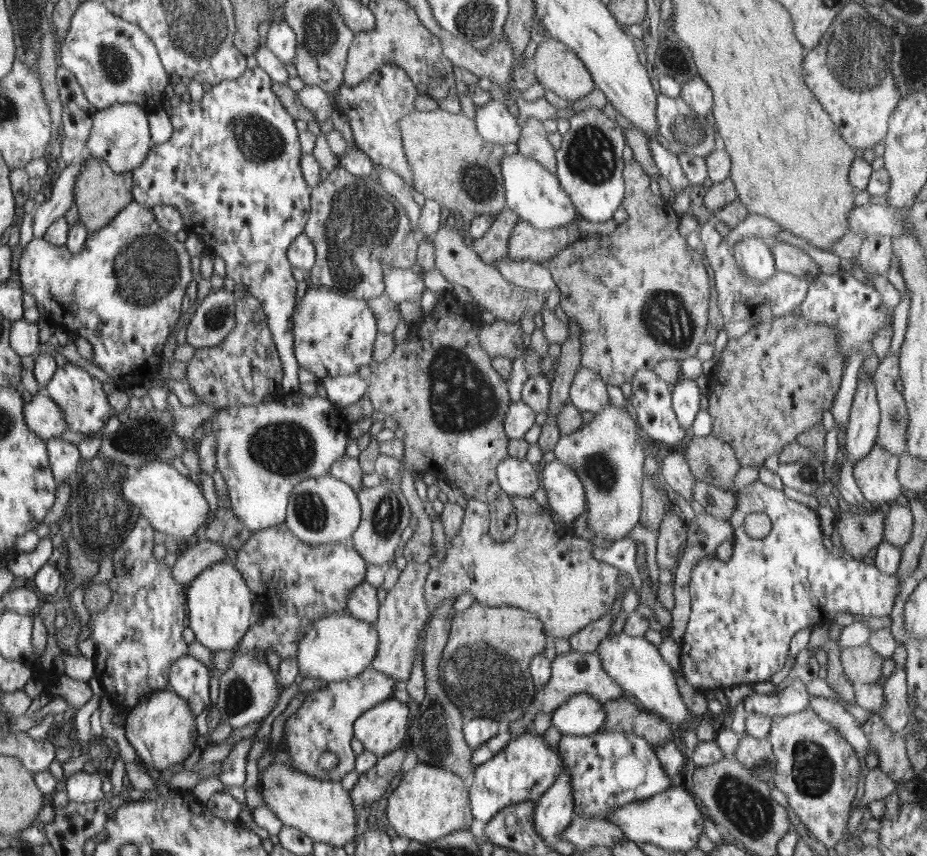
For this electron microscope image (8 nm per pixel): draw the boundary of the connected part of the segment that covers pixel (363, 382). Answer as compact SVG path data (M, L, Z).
M358 373L328 377L318 382L324 386L330 403L343 409L357 403L365 394L369 393L368 380L360 377Z

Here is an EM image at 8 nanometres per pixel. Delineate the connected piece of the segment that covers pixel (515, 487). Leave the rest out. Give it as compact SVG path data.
M505 458L498 465L498 482L501 489L510 497L530 497L538 490L538 472L540 463L530 463L524 459Z

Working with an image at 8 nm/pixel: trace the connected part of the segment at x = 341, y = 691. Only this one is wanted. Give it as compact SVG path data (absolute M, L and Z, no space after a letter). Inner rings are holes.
M371 667L370 670L365 670L358 677L348 681L329 682L319 690L308 691L305 699L307 703L286 719L284 728L283 740L290 748L290 756L293 756L298 771L324 781L341 781L346 774L354 770L356 756L350 750L350 740L356 736L352 736L352 724L355 724L373 706L394 698L393 692L397 687L399 682L396 678L390 678L388 674L378 672ZM326 748L336 752L340 760L336 770L330 772L318 770L318 756L326 752Z

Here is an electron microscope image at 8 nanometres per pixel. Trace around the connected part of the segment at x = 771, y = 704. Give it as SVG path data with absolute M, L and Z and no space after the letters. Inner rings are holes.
M796 679L792 681L782 692L772 694L752 693L744 701L747 714L789 715L809 706L811 696L807 686Z

